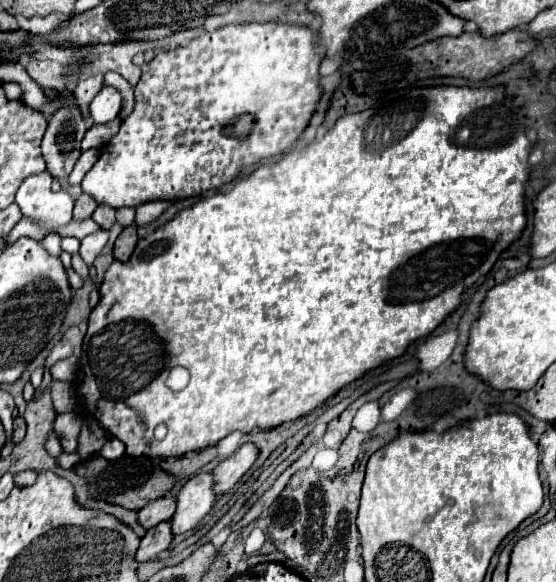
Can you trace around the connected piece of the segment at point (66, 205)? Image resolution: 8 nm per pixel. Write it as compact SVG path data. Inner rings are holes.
M48 171L26 177L16 193L16 203L22 209L22 215L34 217L46 233L54 233L56 227L70 223L74 209L74 199L68 191L62 189L54 193L50 189Z

